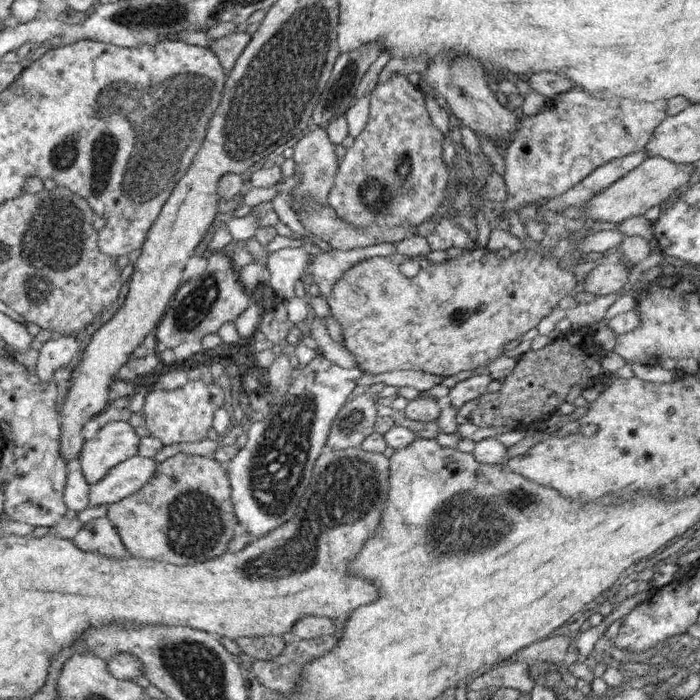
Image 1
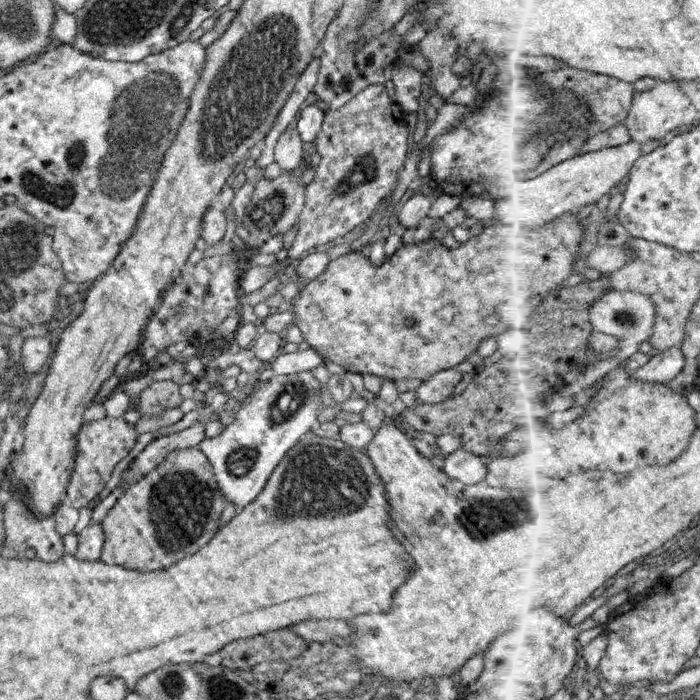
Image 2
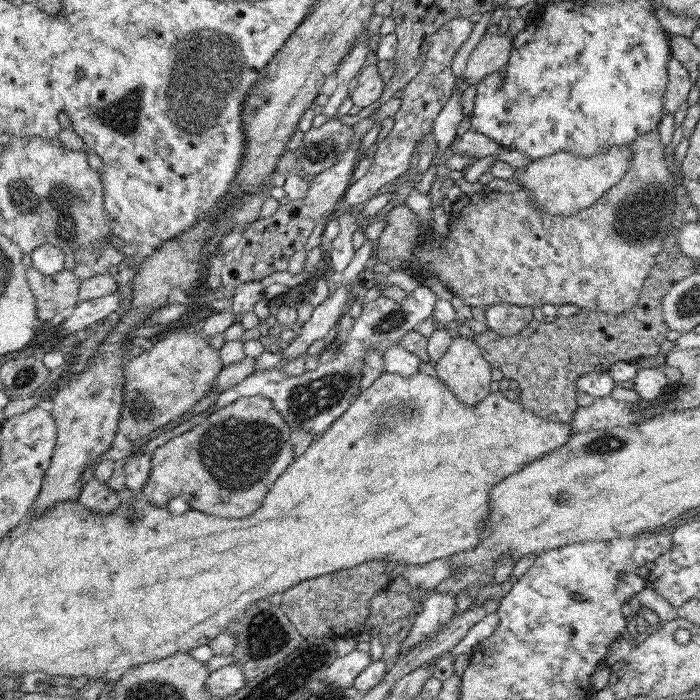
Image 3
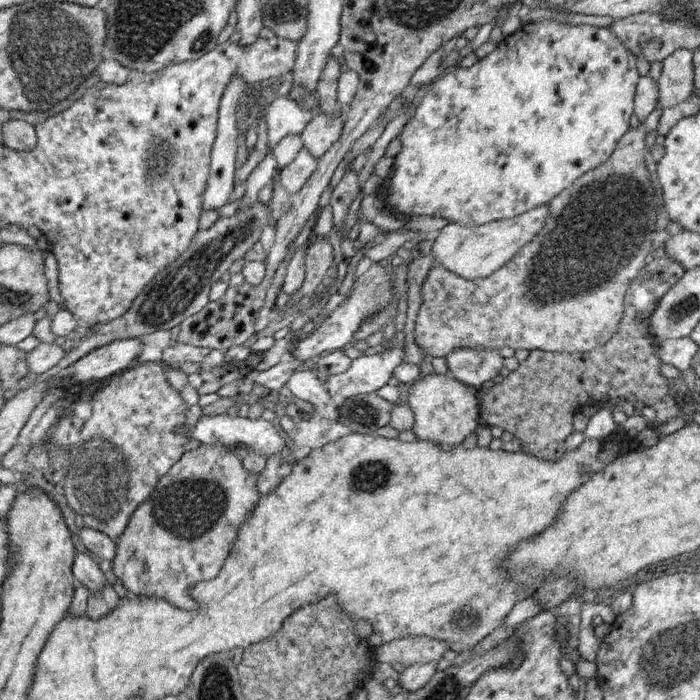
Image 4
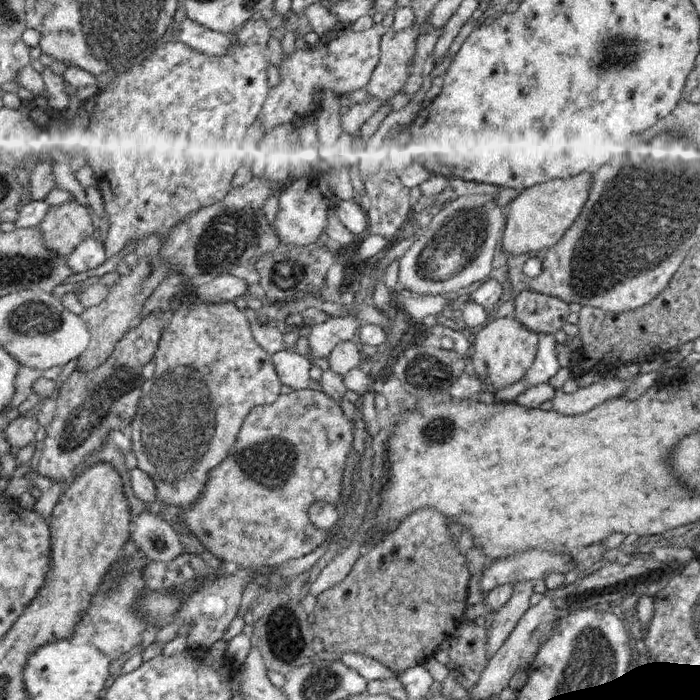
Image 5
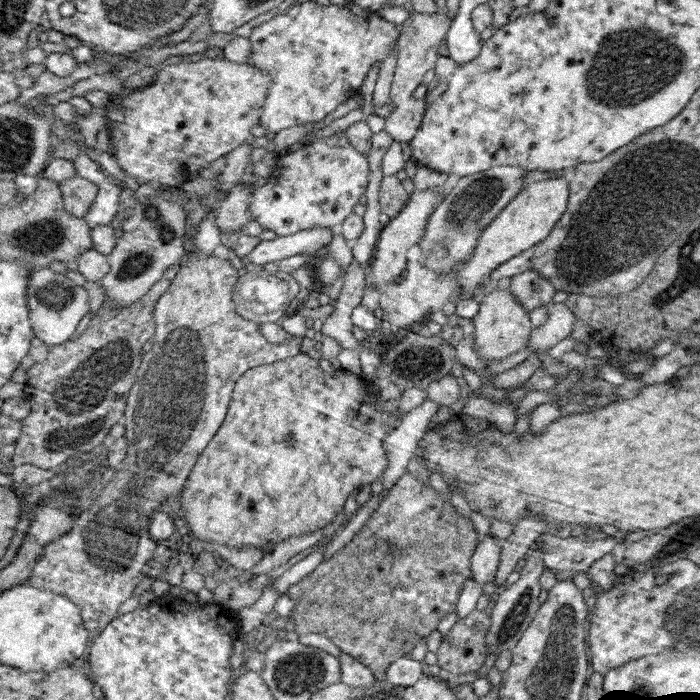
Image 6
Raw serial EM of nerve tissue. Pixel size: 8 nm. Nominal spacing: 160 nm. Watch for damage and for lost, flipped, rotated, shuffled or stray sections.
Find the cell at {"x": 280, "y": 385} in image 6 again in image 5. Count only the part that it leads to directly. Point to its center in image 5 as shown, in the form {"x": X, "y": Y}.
{"x": 253, "y": 512}

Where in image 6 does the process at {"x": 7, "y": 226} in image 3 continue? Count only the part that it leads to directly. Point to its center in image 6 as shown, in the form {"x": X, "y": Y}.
{"x": 77, "y": 194}

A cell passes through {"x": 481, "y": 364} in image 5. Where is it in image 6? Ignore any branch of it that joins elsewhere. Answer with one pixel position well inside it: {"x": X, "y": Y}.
{"x": 501, "y": 326}

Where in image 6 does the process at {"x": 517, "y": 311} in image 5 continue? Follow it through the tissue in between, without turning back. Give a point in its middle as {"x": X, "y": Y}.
{"x": 532, "y": 291}

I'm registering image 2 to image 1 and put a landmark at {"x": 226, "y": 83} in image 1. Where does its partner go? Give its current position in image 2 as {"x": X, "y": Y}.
{"x": 188, "y": 82}

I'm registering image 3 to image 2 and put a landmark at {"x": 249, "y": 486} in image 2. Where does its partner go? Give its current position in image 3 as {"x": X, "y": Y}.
{"x": 312, "y": 440}

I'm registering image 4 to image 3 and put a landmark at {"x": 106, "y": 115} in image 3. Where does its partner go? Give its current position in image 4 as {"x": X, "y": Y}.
{"x": 75, "y": 214}

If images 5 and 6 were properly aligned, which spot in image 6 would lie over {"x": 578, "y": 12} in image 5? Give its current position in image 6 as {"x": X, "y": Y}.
{"x": 597, "y": 22}

